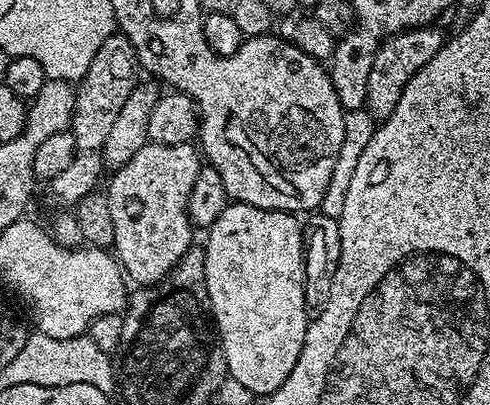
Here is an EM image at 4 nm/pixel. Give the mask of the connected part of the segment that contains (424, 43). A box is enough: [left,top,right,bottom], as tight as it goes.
[365,25,445,121]

